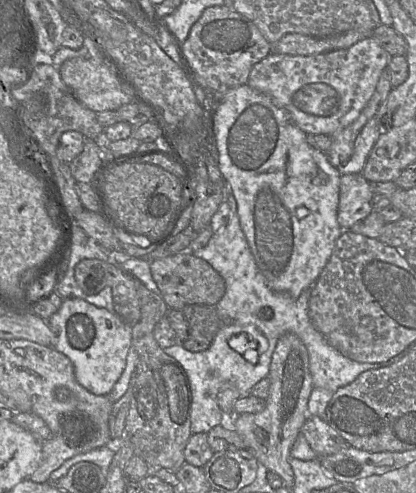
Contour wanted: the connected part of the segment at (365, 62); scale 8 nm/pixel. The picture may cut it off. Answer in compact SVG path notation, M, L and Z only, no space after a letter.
M372 36L349 48L316 55L271 52L253 66L247 84L268 95L275 105L288 111L296 126L307 135L331 136L359 117L374 94L390 58Z

